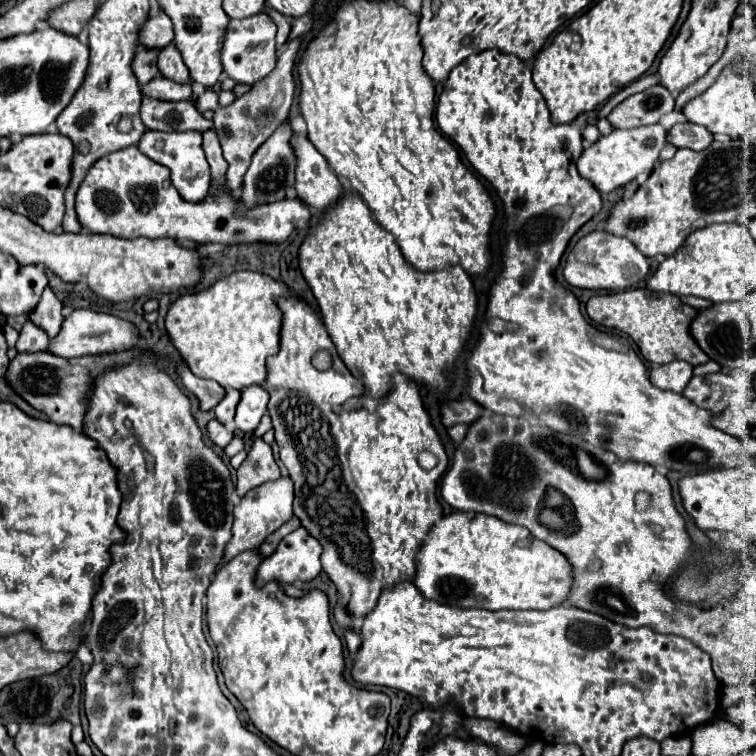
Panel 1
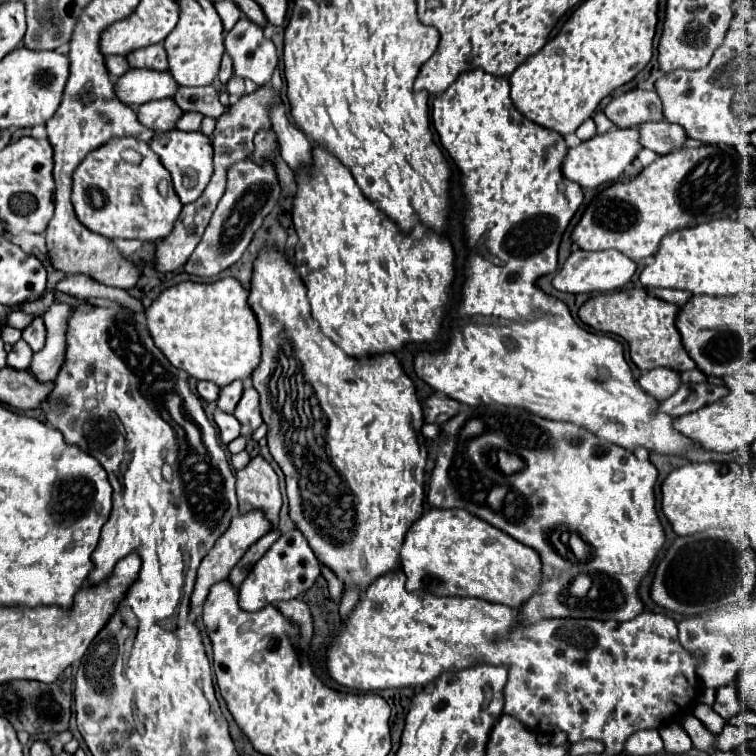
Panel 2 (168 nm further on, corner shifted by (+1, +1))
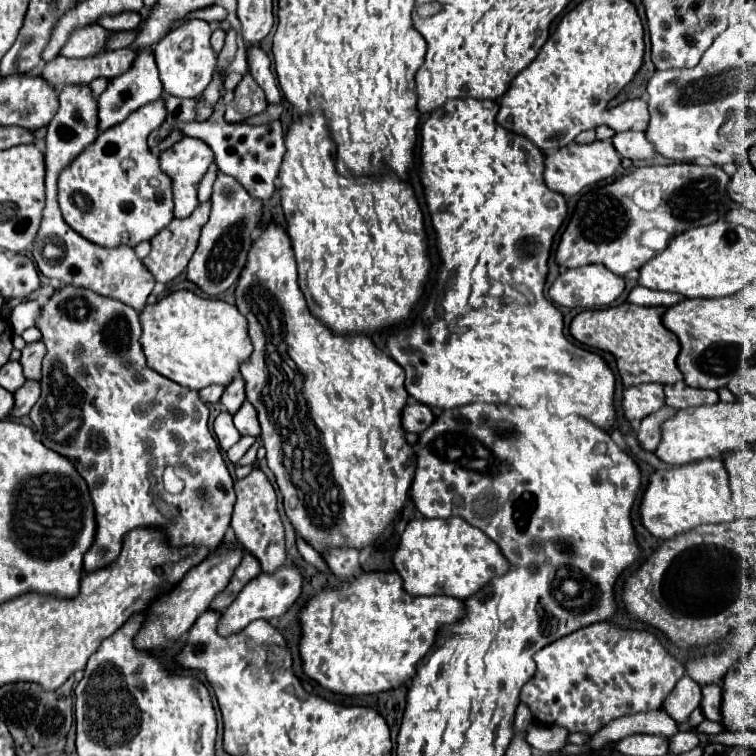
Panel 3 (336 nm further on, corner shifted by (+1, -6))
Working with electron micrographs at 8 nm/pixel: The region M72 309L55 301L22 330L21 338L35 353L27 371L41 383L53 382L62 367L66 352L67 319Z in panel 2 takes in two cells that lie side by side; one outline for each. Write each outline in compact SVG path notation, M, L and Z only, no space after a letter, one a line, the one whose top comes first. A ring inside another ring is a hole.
M55 301L40 313L46 326L47 339L44 348L33 355L27 371L41 383L53 382L62 367L66 352L67 319L72 309L69 305Z
M40 316L34 318L31 325L22 330L21 338L23 341L28 343L28 346L35 354L44 348L44 344L47 339L47 331L46 326Z

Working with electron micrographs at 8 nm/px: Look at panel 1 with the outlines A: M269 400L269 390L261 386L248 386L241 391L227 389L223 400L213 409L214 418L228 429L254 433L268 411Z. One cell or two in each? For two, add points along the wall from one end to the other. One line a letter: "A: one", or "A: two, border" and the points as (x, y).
A: two, border (240, 391), (233, 417), (235, 427)

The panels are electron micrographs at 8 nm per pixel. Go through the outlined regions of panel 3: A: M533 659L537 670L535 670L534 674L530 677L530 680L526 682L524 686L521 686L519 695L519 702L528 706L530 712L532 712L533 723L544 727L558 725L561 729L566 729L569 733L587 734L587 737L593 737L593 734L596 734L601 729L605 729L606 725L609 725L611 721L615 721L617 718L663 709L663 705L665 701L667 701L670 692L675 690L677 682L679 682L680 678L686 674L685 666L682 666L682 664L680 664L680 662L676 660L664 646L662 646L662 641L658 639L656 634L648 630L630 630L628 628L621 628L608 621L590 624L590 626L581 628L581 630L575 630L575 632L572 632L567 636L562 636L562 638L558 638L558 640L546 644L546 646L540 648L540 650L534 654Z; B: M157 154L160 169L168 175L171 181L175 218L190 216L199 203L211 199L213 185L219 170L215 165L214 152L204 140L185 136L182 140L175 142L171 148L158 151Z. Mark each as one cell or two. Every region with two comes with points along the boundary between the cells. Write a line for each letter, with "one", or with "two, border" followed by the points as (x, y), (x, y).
A: one
B: two, border (214, 165), (212, 164), (209, 167), (199, 181), (197, 187), (199, 202)

